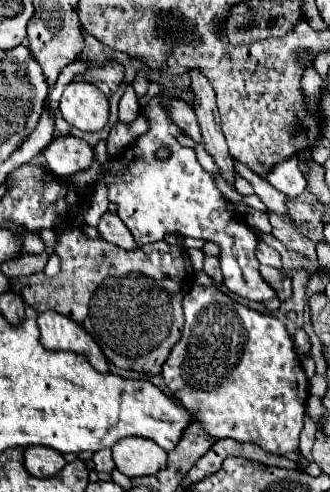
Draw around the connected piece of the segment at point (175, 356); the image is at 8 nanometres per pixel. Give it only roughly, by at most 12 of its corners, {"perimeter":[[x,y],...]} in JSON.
{"perimeter":[[186,293],[166,387],[214,439],[294,453],[310,383],[284,323]]}

